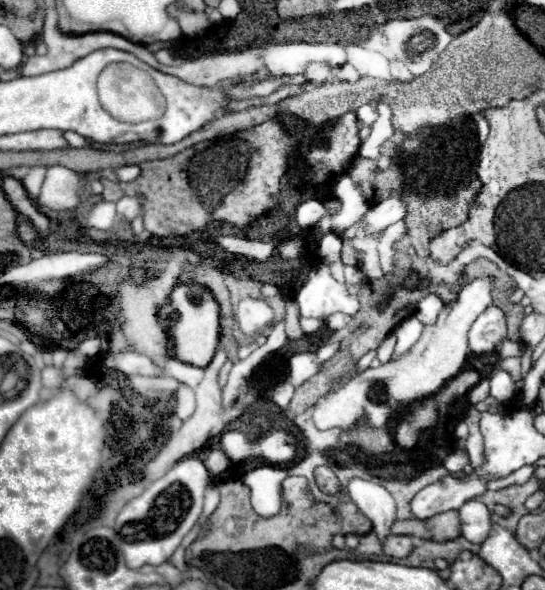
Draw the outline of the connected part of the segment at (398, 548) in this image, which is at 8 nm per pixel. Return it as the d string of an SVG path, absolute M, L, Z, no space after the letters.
M389 534L381 546L383 546L383 552L385 552L387 556L405 558L405 556L409 556L409 552L413 550L413 546L415 546L417 542L419 542L419 540L415 540L413 536L393 536L393 534Z

